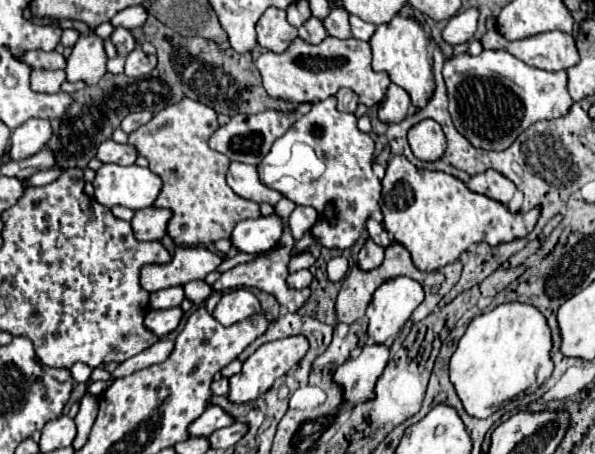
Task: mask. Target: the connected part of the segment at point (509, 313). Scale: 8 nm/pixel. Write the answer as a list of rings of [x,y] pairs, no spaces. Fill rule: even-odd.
[[[508,302],[476,316],[450,358],[450,382],[464,410],[474,418],[488,418],[502,402],[536,392],[554,368],[550,348],[546,318],[530,304]]]

